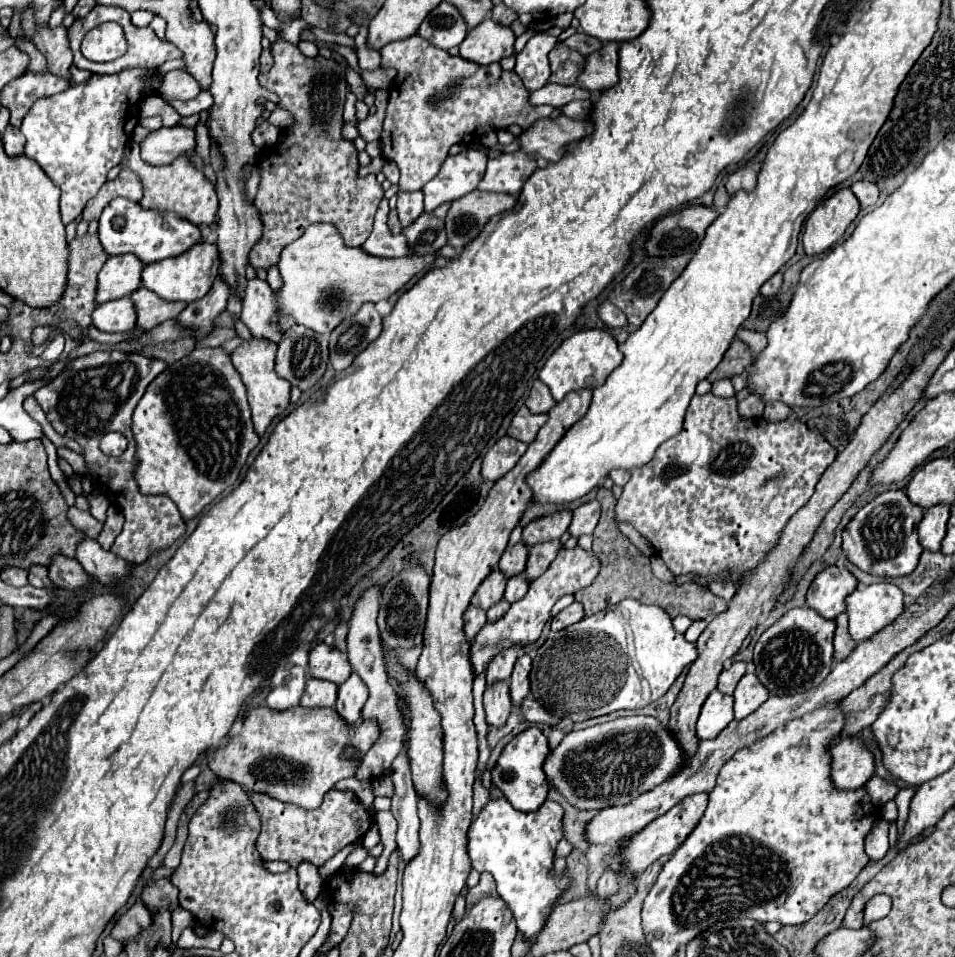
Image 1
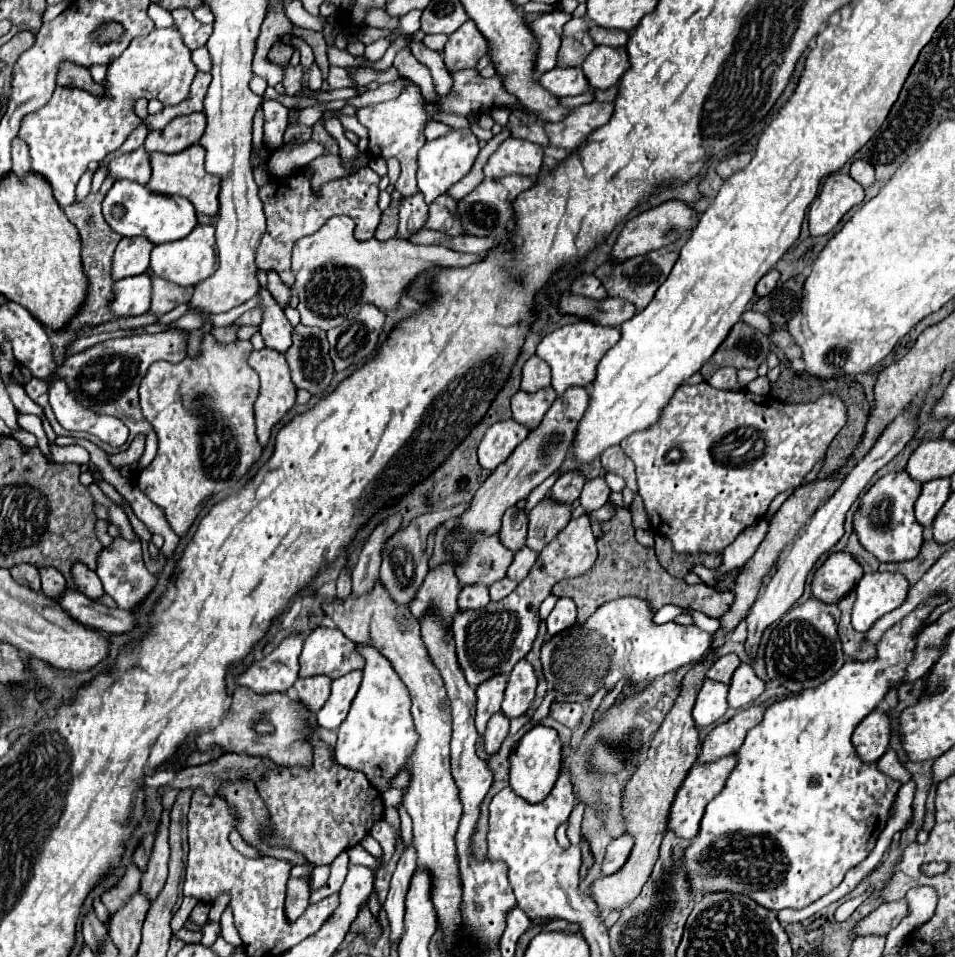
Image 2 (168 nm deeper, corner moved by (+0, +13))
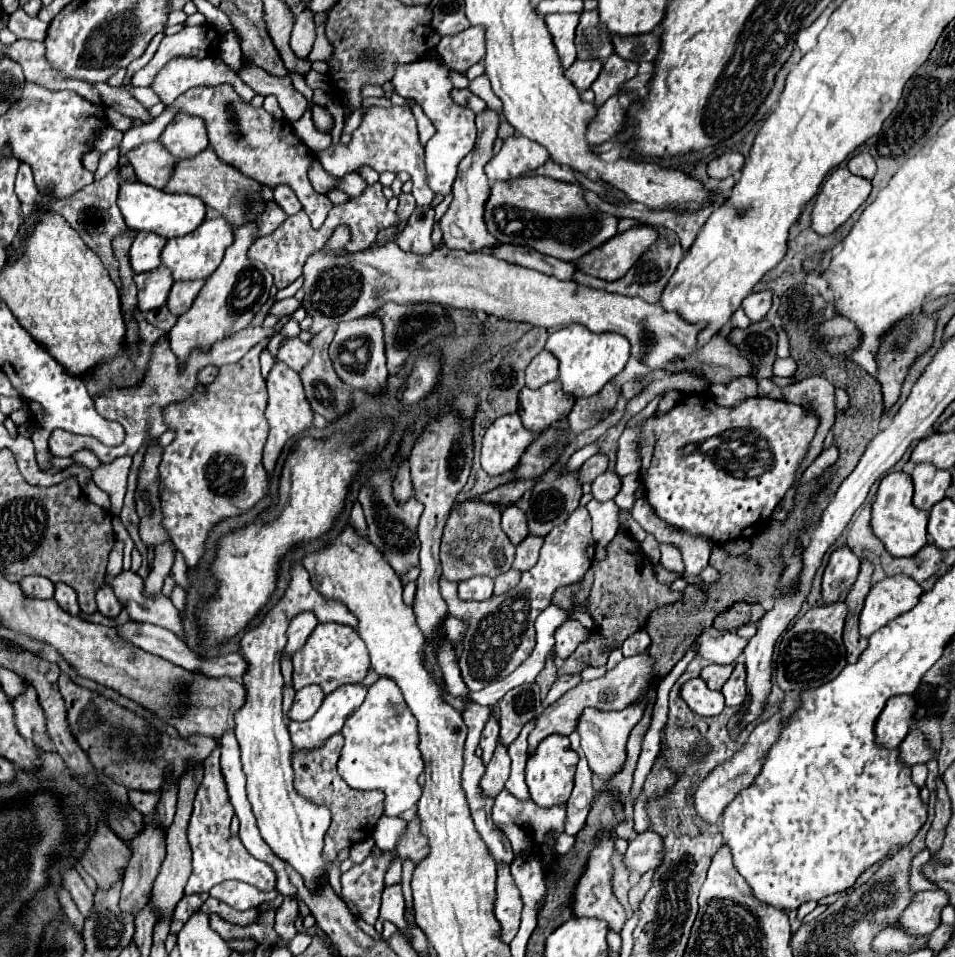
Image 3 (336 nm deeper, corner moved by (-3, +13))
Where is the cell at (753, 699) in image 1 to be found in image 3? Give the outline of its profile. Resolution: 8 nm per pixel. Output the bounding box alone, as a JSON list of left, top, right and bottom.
[723,662,747,706]

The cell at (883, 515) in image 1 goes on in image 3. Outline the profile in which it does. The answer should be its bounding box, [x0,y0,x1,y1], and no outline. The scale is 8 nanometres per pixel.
[871,472,929,556]

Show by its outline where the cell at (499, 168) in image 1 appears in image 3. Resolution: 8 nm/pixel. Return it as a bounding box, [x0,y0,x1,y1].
[485,136,549,182]

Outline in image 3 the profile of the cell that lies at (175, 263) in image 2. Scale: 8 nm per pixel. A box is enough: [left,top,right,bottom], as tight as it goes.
[161,218,233,280]

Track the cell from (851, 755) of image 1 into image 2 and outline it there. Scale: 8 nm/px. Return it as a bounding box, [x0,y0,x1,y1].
[852,710,892,762]

